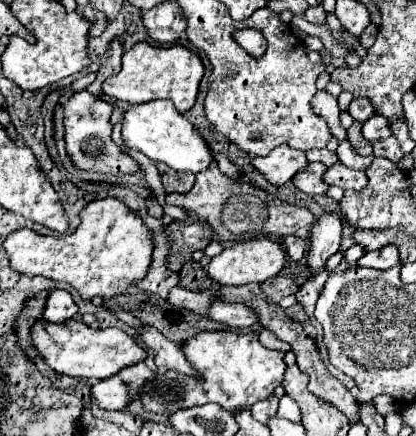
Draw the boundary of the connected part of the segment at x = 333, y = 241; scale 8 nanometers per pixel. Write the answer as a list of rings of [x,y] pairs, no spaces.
[[[322,212],[314,220],[314,232],[310,236],[312,248],[308,254],[308,266],[312,274],[320,272],[324,262],[338,252],[342,234],[342,218],[336,212]]]

